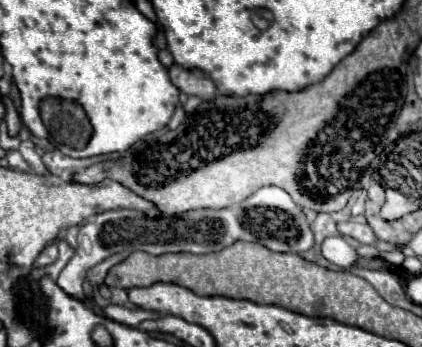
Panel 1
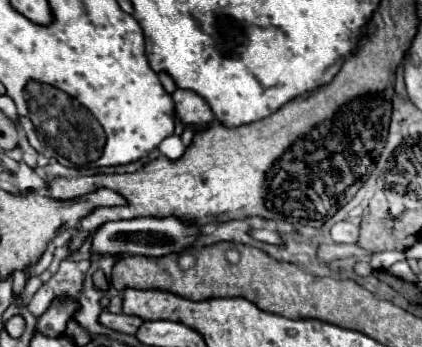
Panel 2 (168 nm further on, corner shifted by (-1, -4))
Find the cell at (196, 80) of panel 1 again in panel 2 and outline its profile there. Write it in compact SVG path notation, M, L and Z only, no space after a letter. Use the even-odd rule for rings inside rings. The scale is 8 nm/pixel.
M175 89L171 97L173 97L173 101L175 101L177 117L179 117L183 123L205 125L205 123L211 123L211 121L215 119L211 107L207 105L207 101L205 101L201 95L197 95L195 91Z

